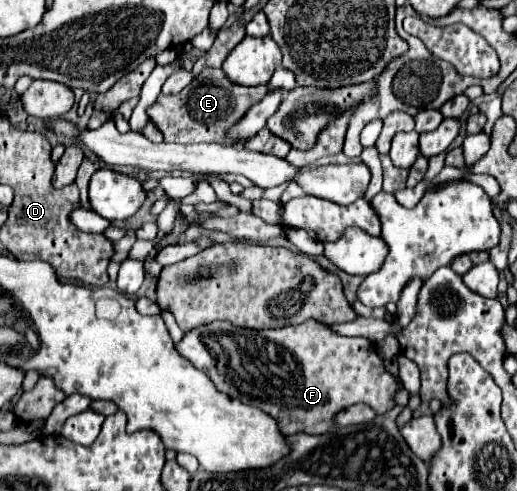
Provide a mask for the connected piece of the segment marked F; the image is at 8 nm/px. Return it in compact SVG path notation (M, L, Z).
M215 320L185 332L175 348L197 370L203 370L221 392L261 408L275 418L283 436L299 432L323 434L333 426L333 416L339 410L357 402L369 404L377 414L389 412L395 406L395 394L403 388L401 380L383 366L383 360L377 356L371 340L339 336L337 332L331 332L327 324L323 326L323 322L317 320L305 320L303 324L279 330L237 330L229 322Z

